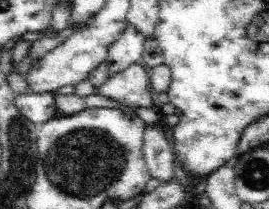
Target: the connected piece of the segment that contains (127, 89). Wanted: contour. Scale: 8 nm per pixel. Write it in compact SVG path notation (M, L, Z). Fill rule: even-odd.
M142 63L132 64L125 71L108 79L98 87L98 93L129 107L150 107L150 79L148 68Z

